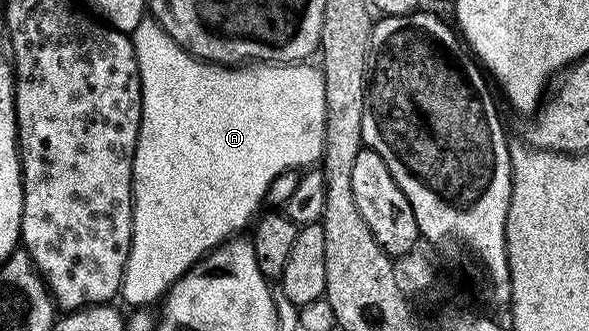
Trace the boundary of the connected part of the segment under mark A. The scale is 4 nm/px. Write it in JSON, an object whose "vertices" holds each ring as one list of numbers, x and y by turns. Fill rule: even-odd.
{"vertices":[[154,22,138,24,135,31,130,33,130,37,131,44,135,48,135,57,139,63,139,77,143,87,143,120,139,123,139,141,135,147,135,171,133,173,135,221,131,231,131,249,127,259,127,269,123,275,121,296,122,299,127,299,131,306,151,306,151,303,155,299,156,303,171,285,176,284,191,269,193,264,203,259,208,252,219,247,224,240,232,239,236,234,242,233,243,227,247,223,247,227,252,223,253,217,260,211,259,203,261,205,264,203,267,187,271,185,273,178,292,170,306,169,314,160,316,163,322,157,327,103,325,102,323,69,316,65,314,68,311,62,293,64,259,62,254,66,213,64,185,51,160,24]]}

